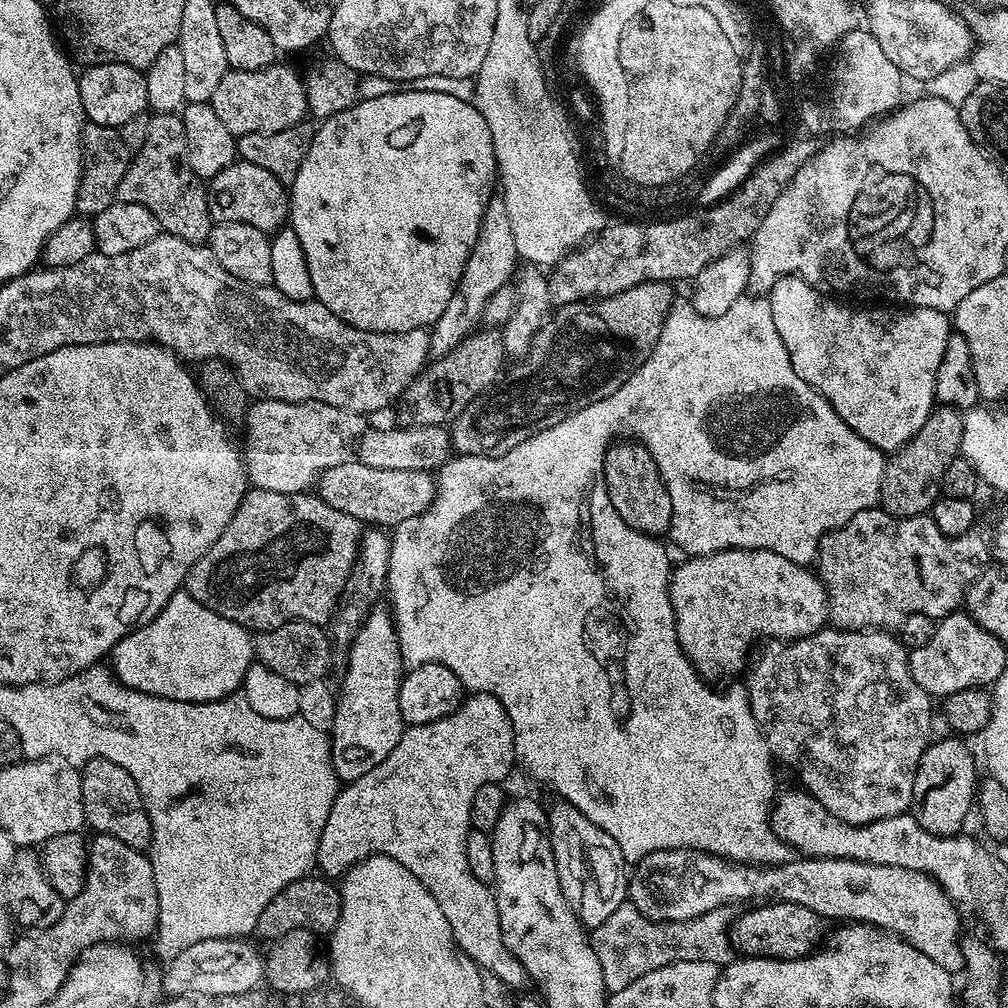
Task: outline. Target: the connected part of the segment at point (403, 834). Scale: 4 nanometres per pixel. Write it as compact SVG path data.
M473 692L465 695L459 706L448 716L438 718L434 722L413 724L405 727L402 738L398 738L398 746L394 746L394 750L390 750L390 754L386 754L386 759L383 762L378 762L378 766L374 766L374 770L362 774L362 778L347 781L341 787L340 791L336 793L334 806L330 806L330 818L326 818L326 826L322 826L322 838L318 842L318 850L316 851L316 864L319 871L328 878L343 877L348 869L368 856L389 856L394 858L394 862L400 862L402 866L406 866L406 870L410 870L410 874L414 874L414 878L418 878L418 882L422 882L422 886L426 886L426 890L430 890L434 902L438 902L438 907L442 909L442 914L446 914L446 922L450 922L452 937L455 938L457 946L487 975L497 976L505 988L509 990L515 990L520 983L525 983L524 967L518 962L518 958L514 958L514 954L510 954L510 950L502 938L502 930L498 922L498 906L496 905L495 891L489 885L483 884L478 878L474 878L474 874L470 874L470 865L466 862L466 838L472 828L472 823L470 822L470 802L474 802L474 794L478 794L478 786L504 782L504 779L512 772L512 764L514 768L516 763L512 723L502 706L502 702L498 702L498 698L494 698L485 692Z

